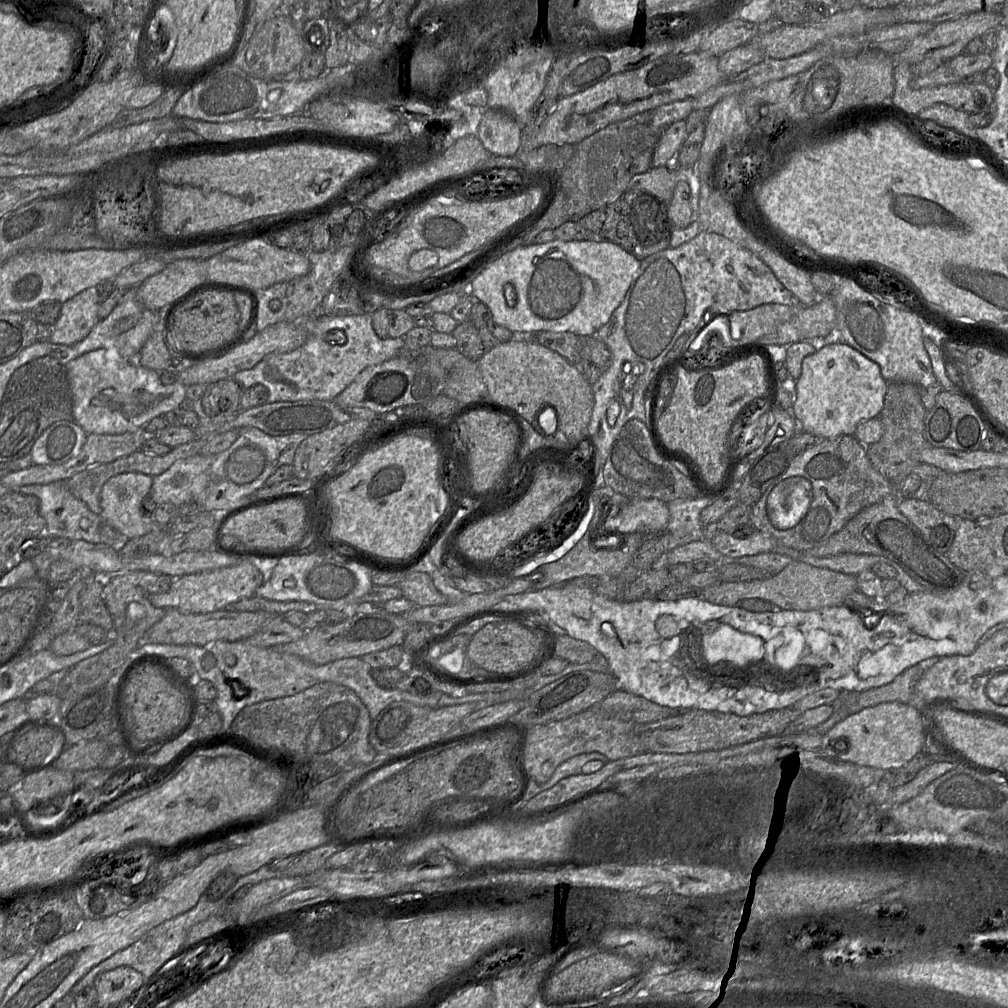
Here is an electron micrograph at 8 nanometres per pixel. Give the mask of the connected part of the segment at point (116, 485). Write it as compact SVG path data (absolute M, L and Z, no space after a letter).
M140 472L121 473L111 477L101 489L100 507L102 511L100 516L128 539L150 533L158 525L142 515L142 503L150 493L152 482L152 476Z

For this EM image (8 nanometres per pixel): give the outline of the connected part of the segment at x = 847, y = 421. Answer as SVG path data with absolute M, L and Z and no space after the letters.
M844 342L818 343L818 349L802 361L791 414L801 421L805 432L815 436L854 436L860 422L879 416L887 387L879 365L859 351Z

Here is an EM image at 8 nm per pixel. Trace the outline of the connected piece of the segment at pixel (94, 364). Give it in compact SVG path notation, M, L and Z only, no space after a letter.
M99 348L87 352L68 362L66 371L72 392L73 419L87 434L123 434L142 431L149 421L179 408L186 398L187 386L179 382L162 384L159 372L126 359L116 349Z

